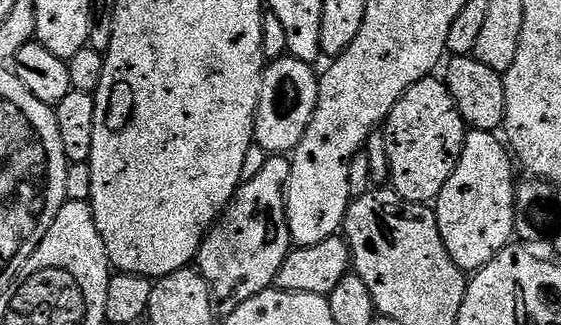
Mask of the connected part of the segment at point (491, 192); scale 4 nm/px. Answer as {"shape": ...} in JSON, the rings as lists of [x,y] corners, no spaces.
{"shape":[[[470,130],[465,137],[459,161],[455,165],[455,173],[443,185],[435,200],[435,210],[439,221],[439,233],[443,237],[443,245],[447,245],[447,253],[451,253],[451,261],[459,265],[466,273],[476,273],[490,263],[505,247],[510,246],[515,232],[515,178],[513,167],[515,159],[508,146],[492,131]]]}

